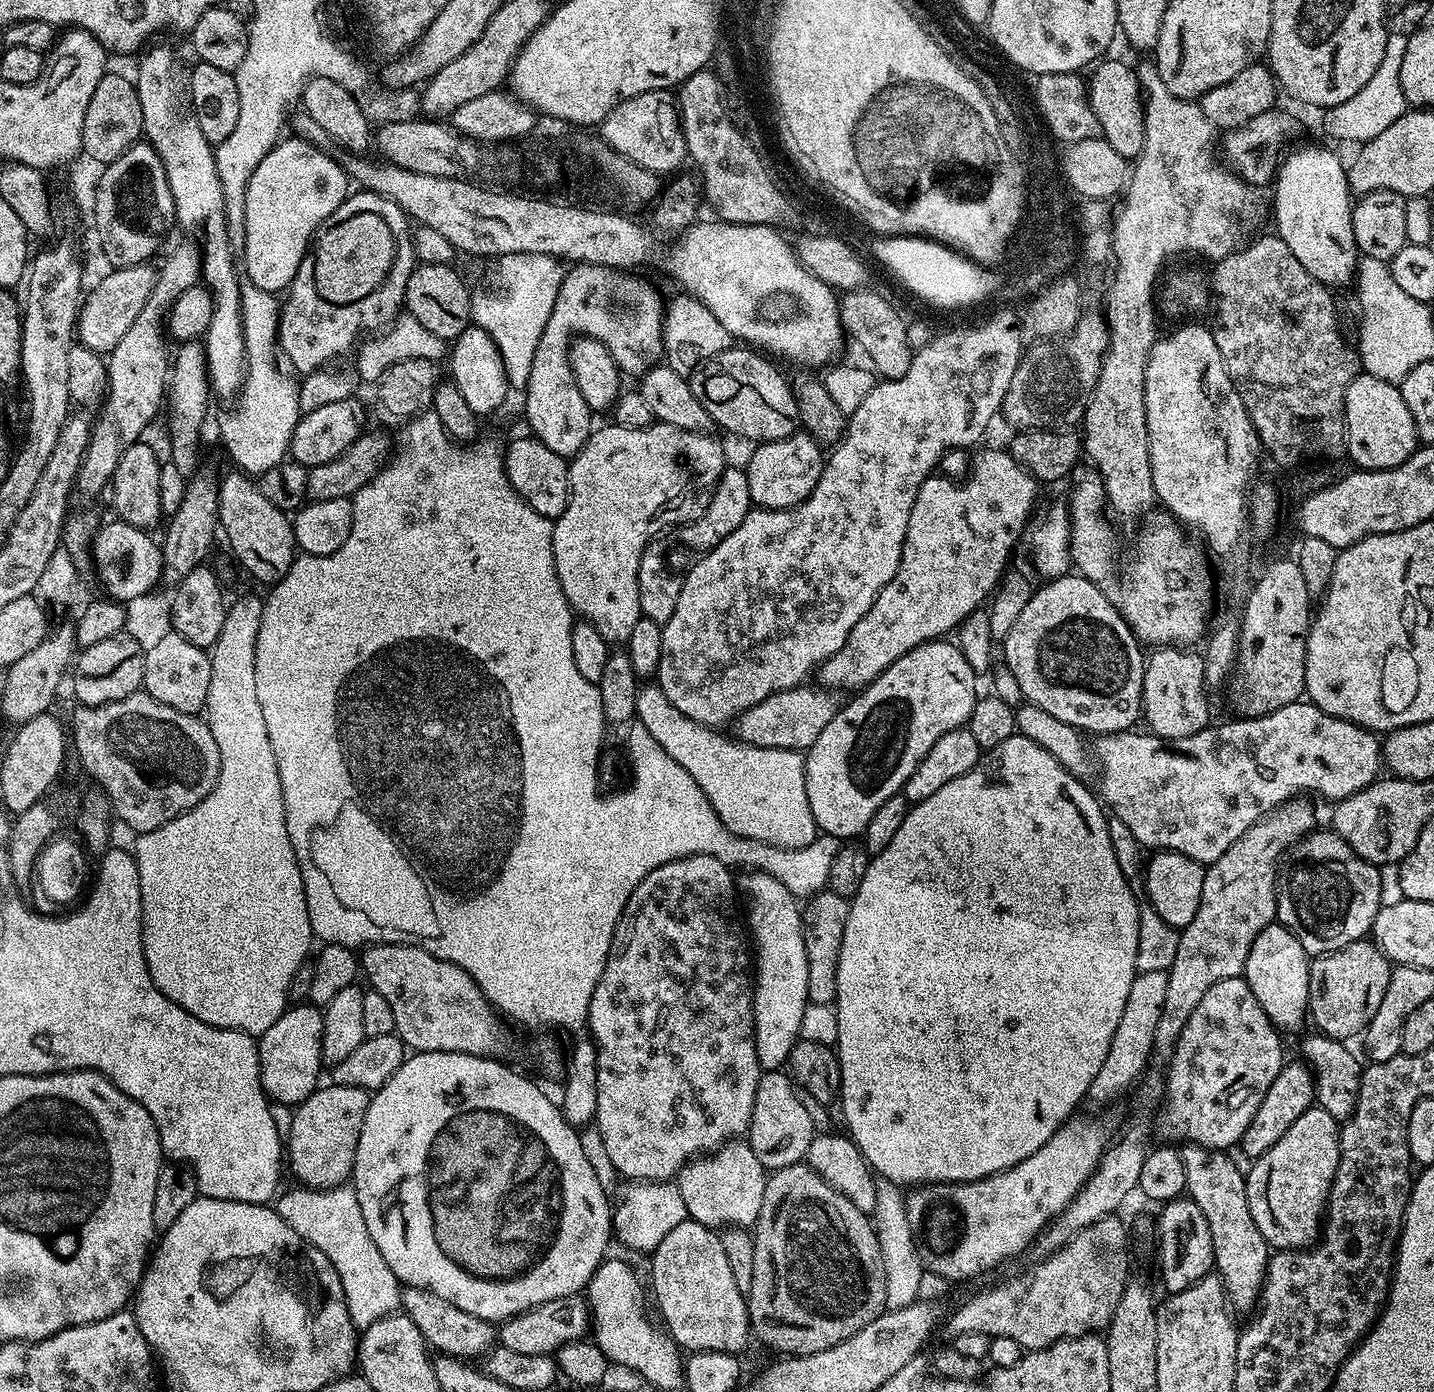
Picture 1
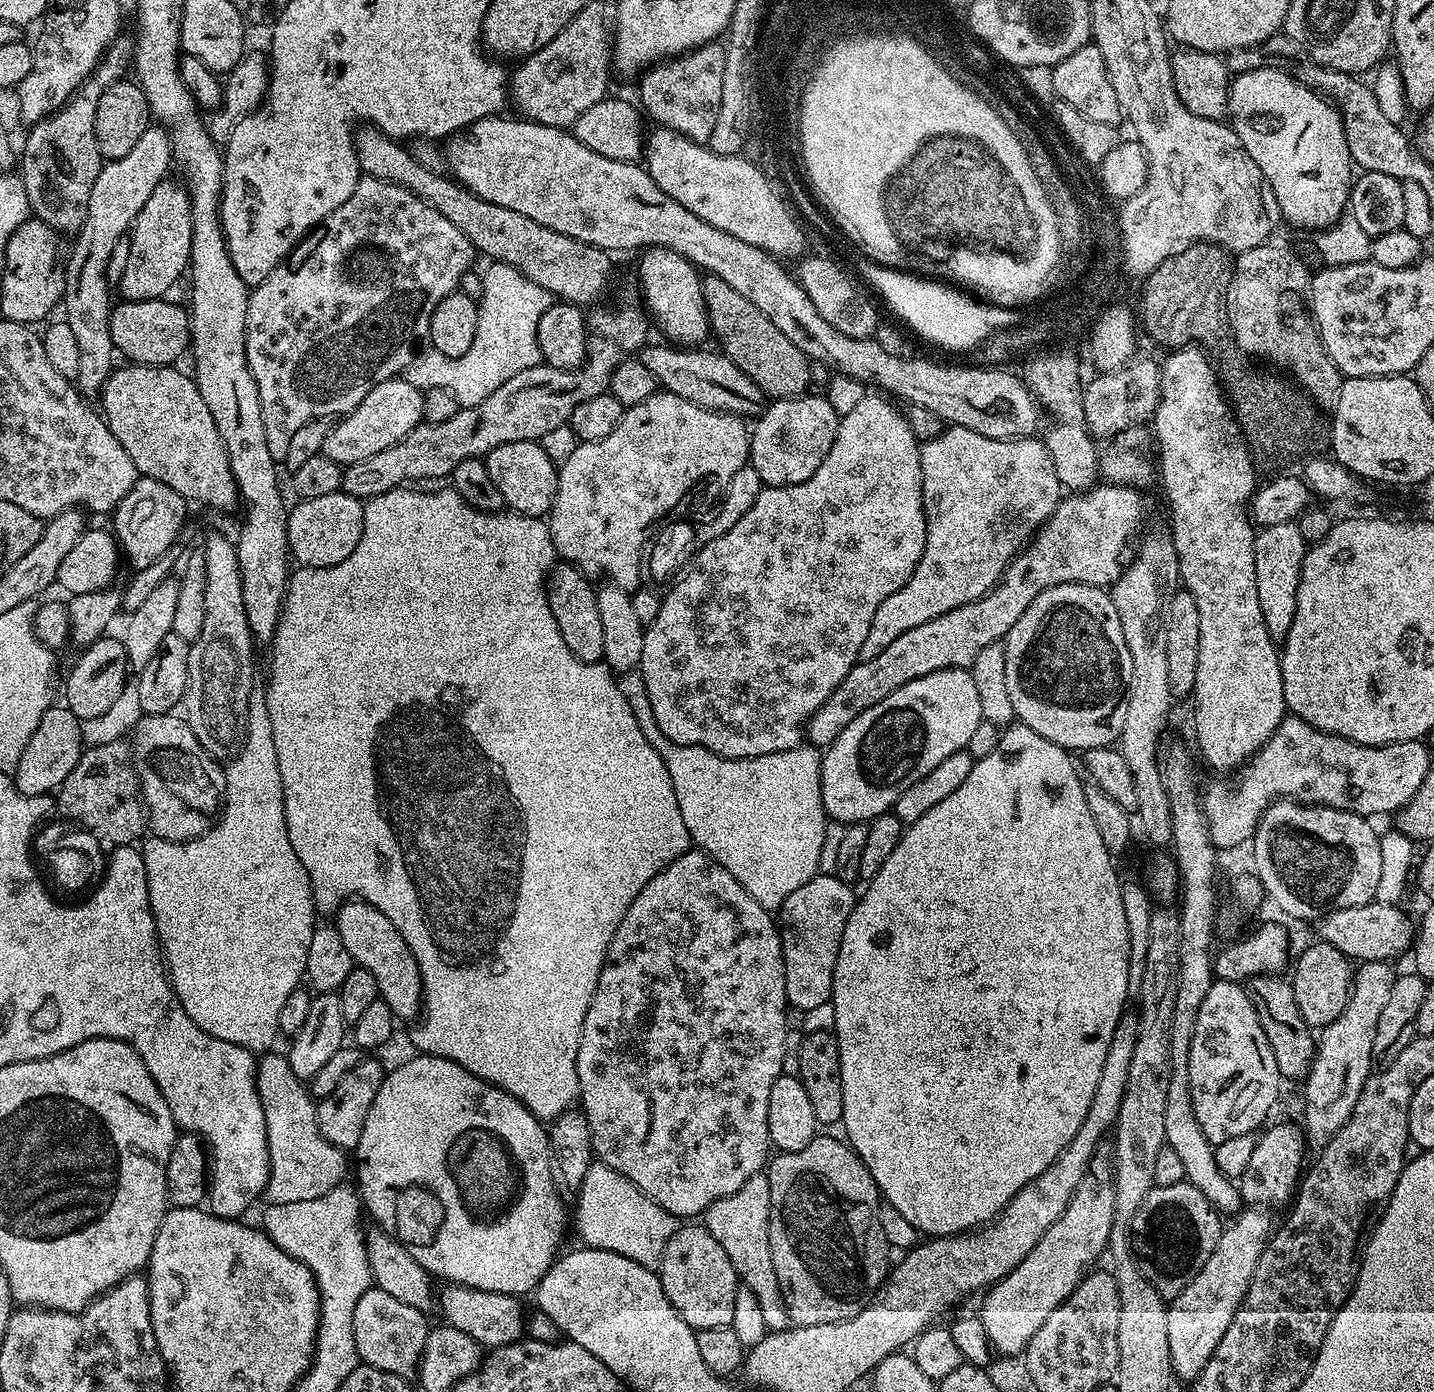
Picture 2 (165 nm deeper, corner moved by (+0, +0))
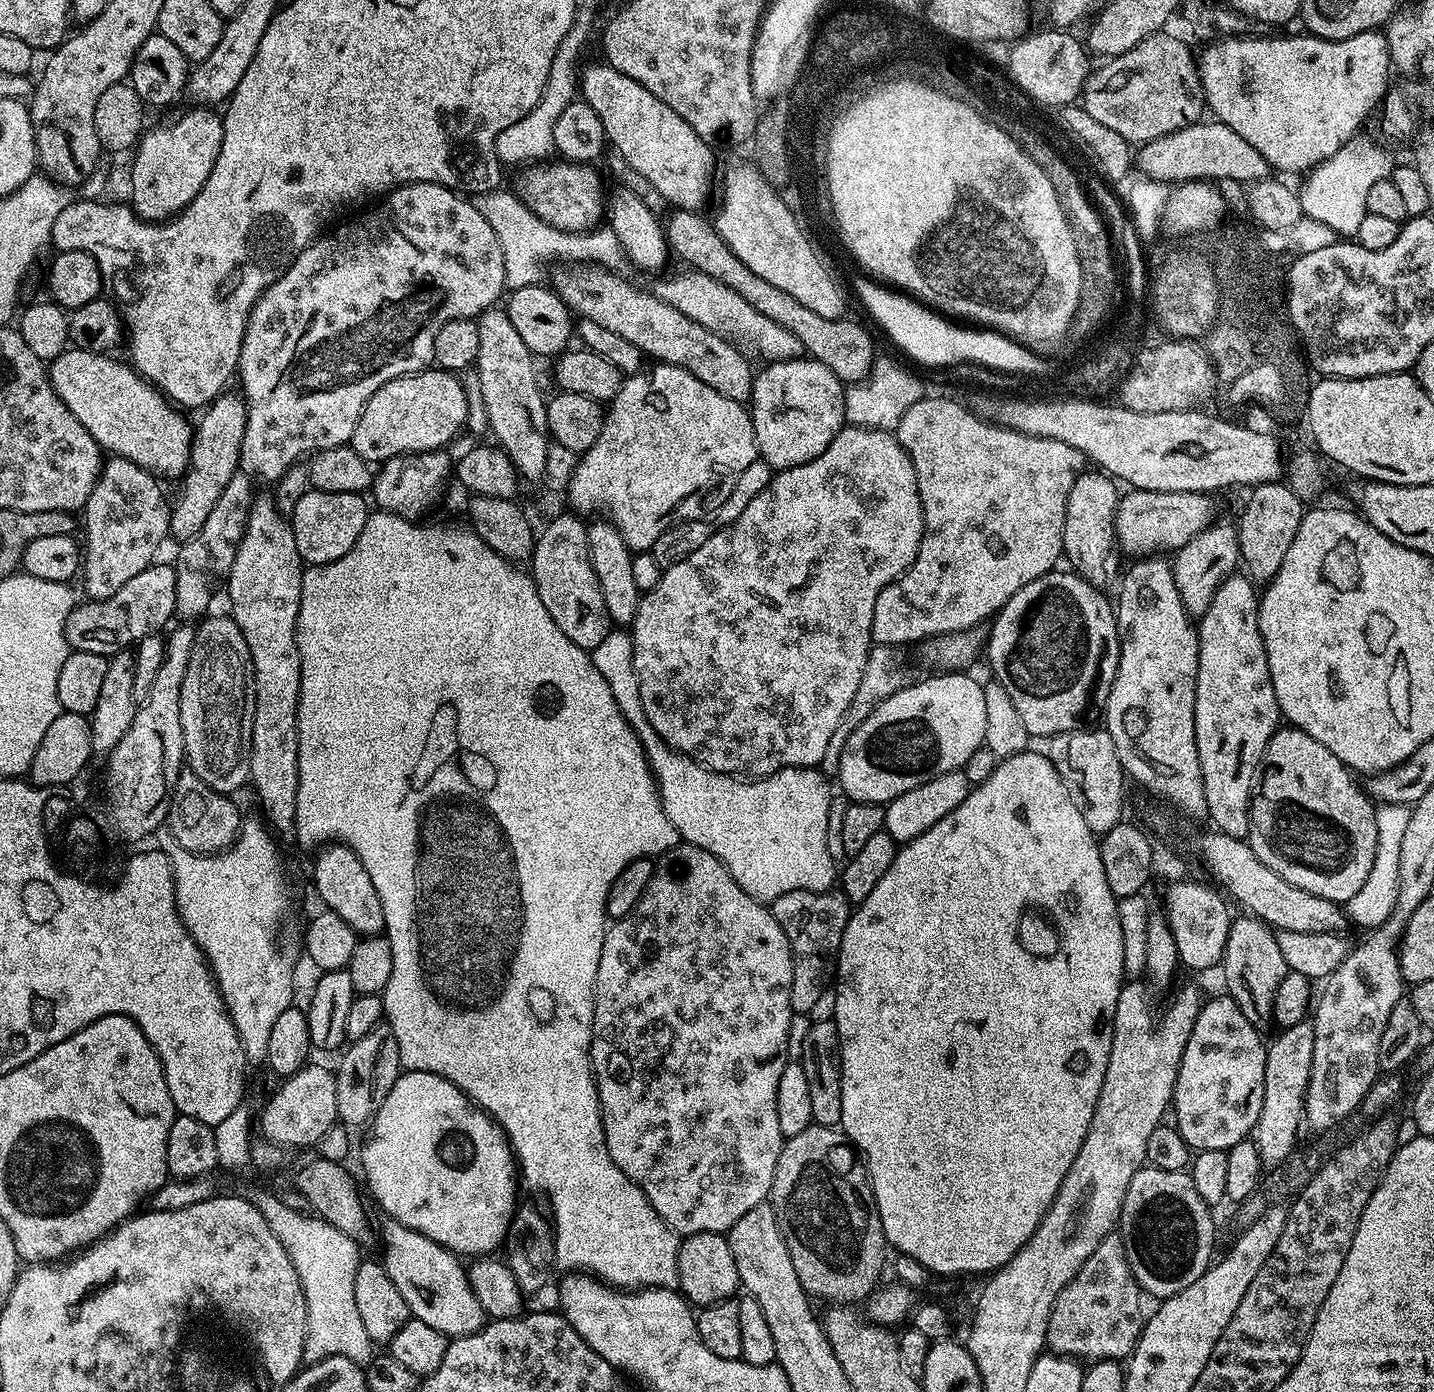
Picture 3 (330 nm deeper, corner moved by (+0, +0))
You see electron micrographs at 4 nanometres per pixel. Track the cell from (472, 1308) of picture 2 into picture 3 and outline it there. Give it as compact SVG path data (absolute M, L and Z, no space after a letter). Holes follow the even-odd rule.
M385 1219L383 1223L382 1263L386 1274L390 1274L390 1282L398 1286L398 1294L402 1294L409 1313L449 1338L469 1336L484 1327L486 1317L478 1298L474 1298L474 1290L470 1290L461 1257L438 1242L402 1226L397 1220Z

